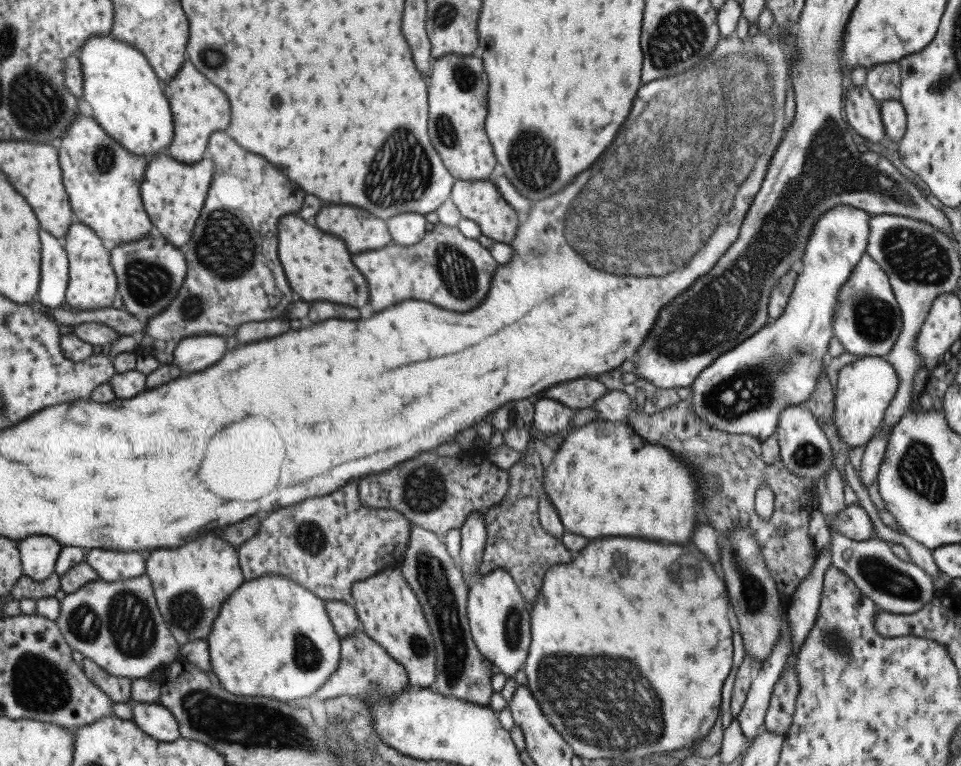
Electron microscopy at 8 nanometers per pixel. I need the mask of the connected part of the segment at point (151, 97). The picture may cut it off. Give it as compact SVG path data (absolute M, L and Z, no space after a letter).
M92 36L77 52L80 67L83 69L83 100L91 106L91 114L101 128L104 129L113 140L120 142L125 150L147 159L165 152L173 138L172 116L169 104L162 94L161 83L149 66L147 59L139 49L131 44L111 36Z

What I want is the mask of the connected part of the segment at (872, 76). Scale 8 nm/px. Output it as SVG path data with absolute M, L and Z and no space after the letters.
M880 62L866 69L864 86L878 103L898 101L900 96L900 66L896 62Z

